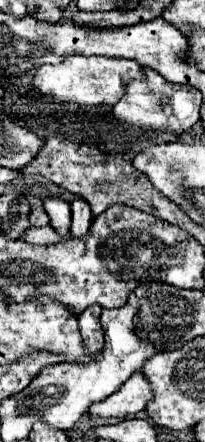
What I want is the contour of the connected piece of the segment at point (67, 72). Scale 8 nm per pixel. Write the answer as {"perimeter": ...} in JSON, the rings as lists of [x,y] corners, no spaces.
{"perimeter":[[[67,56],[61,64],[43,64],[39,66],[33,86],[35,90],[59,98],[63,102],[85,104],[85,106],[115,106],[125,92],[125,86],[135,80],[143,78],[145,68],[137,64],[137,60],[125,58],[105,58],[105,56]]]}

